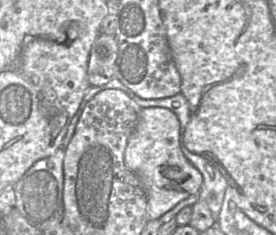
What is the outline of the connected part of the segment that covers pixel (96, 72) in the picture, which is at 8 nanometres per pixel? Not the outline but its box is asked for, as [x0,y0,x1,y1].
[87,33,118,86]

